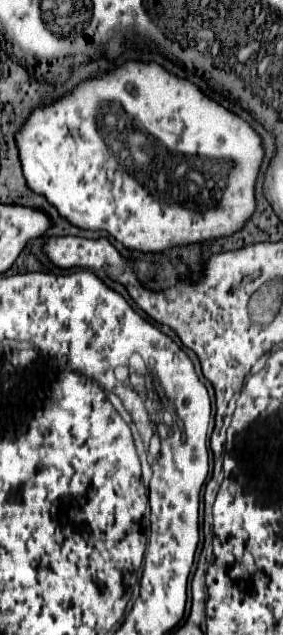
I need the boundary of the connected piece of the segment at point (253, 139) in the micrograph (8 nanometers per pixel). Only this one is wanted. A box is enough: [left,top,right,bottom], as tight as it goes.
[16,61,264,253]

